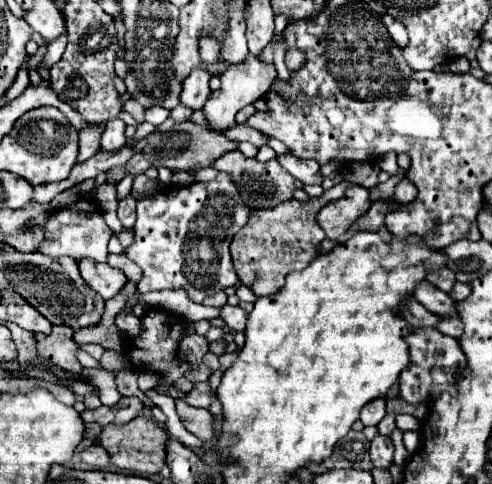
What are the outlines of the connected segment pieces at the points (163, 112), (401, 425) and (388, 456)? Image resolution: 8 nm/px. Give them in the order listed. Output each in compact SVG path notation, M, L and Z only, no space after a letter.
M150 108L150 110L146 110L146 122L156 124L156 126L162 124L168 116L170 116L170 112L166 108Z
M398 414L396 416L396 426L403 432L420 430L419 421L409 414Z
M378 434L372 442L370 442L370 456L376 468L384 468L392 464L392 454L394 454L394 444L392 440L386 440L386 436Z

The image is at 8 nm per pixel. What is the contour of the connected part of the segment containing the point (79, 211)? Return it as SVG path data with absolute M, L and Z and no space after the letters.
M82 198L70 208L56 210L54 214L50 214L46 224L42 224L42 228L44 228L44 240L38 246L38 252L48 254L48 256L70 256L78 262L84 258L90 258L94 262L106 262L108 240L112 236L112 230L104 222L102 214L98 212L96 204L92 202L92 198L88 198L88 200Z

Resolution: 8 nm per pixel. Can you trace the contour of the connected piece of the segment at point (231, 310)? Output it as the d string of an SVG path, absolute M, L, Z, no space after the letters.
M224 304L220 308L220 318L226 322L226 326L230 330L236 330L236 332L244 332L246 328L246 312L240 308L240 306L230 306L230 304Z

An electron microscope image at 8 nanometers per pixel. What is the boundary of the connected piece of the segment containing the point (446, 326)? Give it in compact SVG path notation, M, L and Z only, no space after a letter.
M440 318L436 330L440 330L442 334L450 334L452 338L458 338L462 336L462 322L458 318Z

